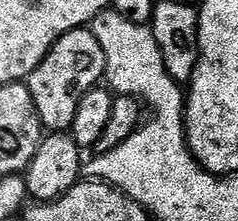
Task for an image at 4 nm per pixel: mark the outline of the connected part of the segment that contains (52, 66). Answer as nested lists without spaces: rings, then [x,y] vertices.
[[[80,28],[71,30],[53,44],[53,48],[37,64],[37,68],[25,80],[25,85],[33,96],[33,104],[37,104],[39,119],[43,122],[43,130],[47,132],[67,132],[73,124],[73,116],[77,116],[77,108],[85,92],[96,89],[104,81],[105,52],[101,52],[101,44],[97,44],[94,29]]]

